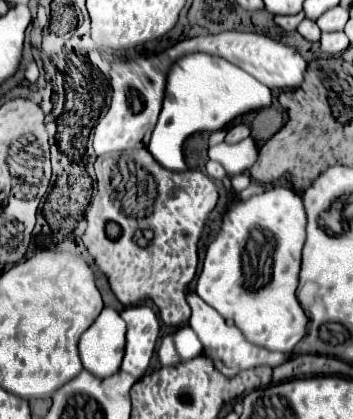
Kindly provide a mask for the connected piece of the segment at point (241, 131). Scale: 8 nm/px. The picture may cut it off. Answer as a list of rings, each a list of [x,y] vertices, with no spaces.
[[[234,124],[232,128],[228,128],[228,132],[226,132],[226,142],[228,144],[234,144],[234,142],[240,142],[240,140],[244,140],[246,136],[250,136],[250,128],[246,126],[246,124]]]

